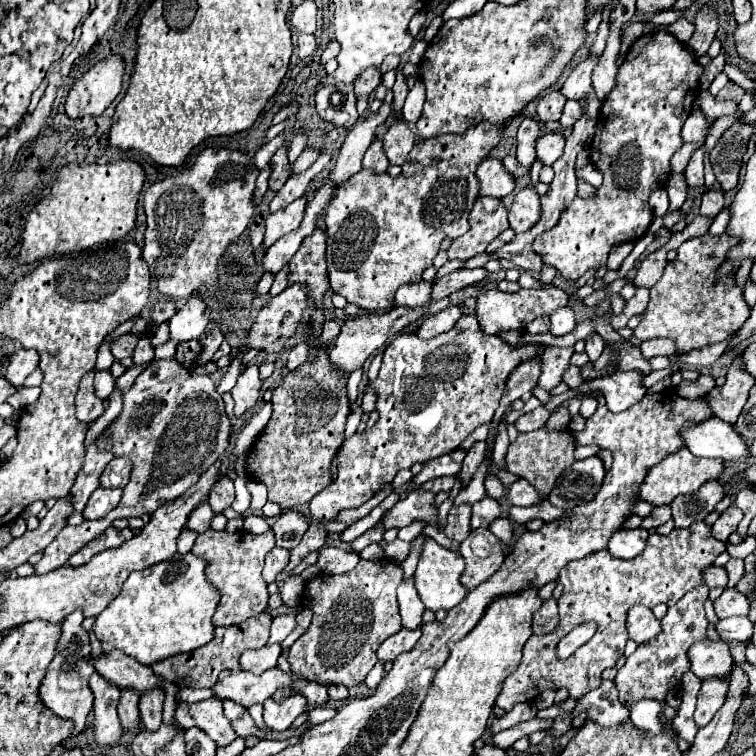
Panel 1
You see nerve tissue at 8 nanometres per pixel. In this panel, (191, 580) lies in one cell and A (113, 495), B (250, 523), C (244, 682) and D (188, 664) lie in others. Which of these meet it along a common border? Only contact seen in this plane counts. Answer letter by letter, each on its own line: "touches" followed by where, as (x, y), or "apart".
A: apart
B: apart
C: apart
D: touches (186, 652)

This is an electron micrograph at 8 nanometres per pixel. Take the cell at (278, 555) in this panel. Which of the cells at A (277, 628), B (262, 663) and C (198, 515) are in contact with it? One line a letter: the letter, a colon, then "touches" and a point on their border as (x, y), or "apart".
A: apart
B: apart
C: apart

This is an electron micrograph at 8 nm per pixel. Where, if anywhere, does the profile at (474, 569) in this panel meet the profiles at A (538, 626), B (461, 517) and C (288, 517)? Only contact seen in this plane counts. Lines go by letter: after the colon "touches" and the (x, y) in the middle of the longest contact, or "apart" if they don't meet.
A: apart
B: touches (466, 537)
C: apart

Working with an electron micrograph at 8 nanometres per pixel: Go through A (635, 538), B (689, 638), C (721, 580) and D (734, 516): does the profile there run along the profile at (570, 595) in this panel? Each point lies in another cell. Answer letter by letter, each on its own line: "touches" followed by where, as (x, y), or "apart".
A: touches (632, 557)
B: touches (686, 593)
C: touches (703, 572)
D: touches (715, 537)

